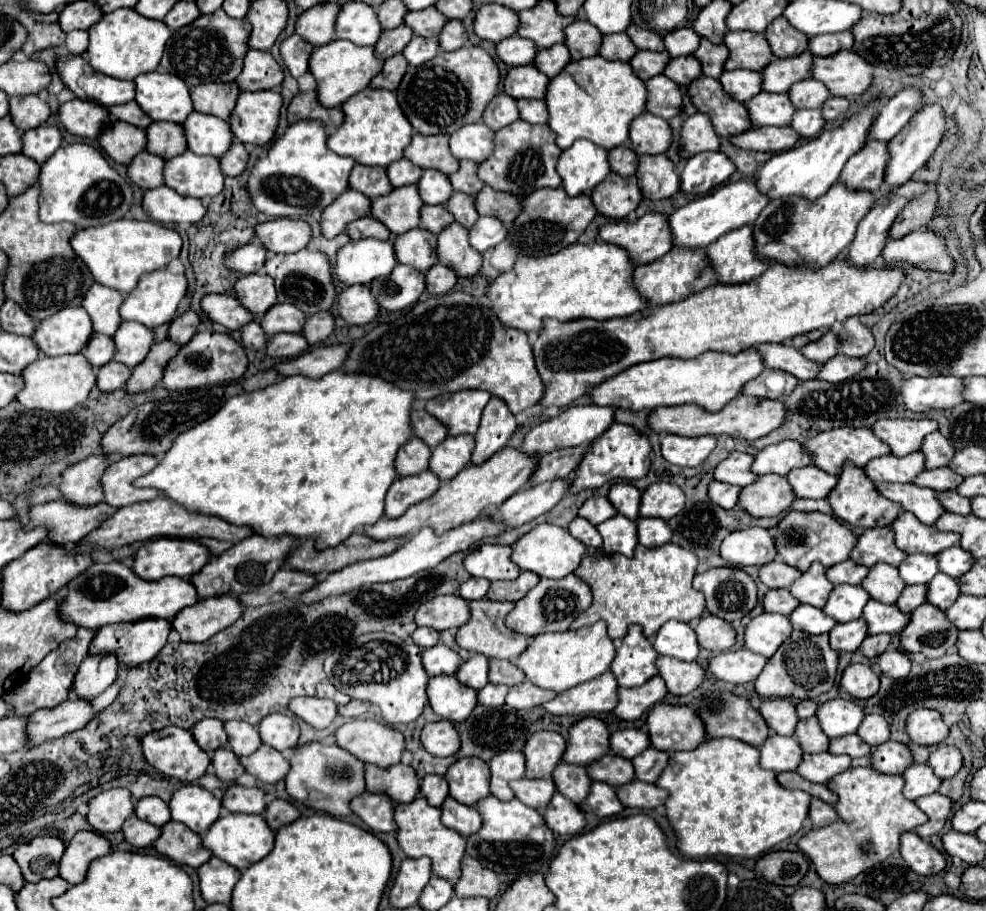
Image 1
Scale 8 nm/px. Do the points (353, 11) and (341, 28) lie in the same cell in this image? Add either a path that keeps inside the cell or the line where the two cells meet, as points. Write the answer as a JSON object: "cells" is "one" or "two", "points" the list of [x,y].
{"cells":"one","points":[[347,19]]}

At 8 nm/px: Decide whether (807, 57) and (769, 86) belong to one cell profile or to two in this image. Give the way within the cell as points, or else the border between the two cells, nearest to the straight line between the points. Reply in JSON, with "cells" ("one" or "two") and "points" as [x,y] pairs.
{"cells":"one","points":[[791,76]]}

